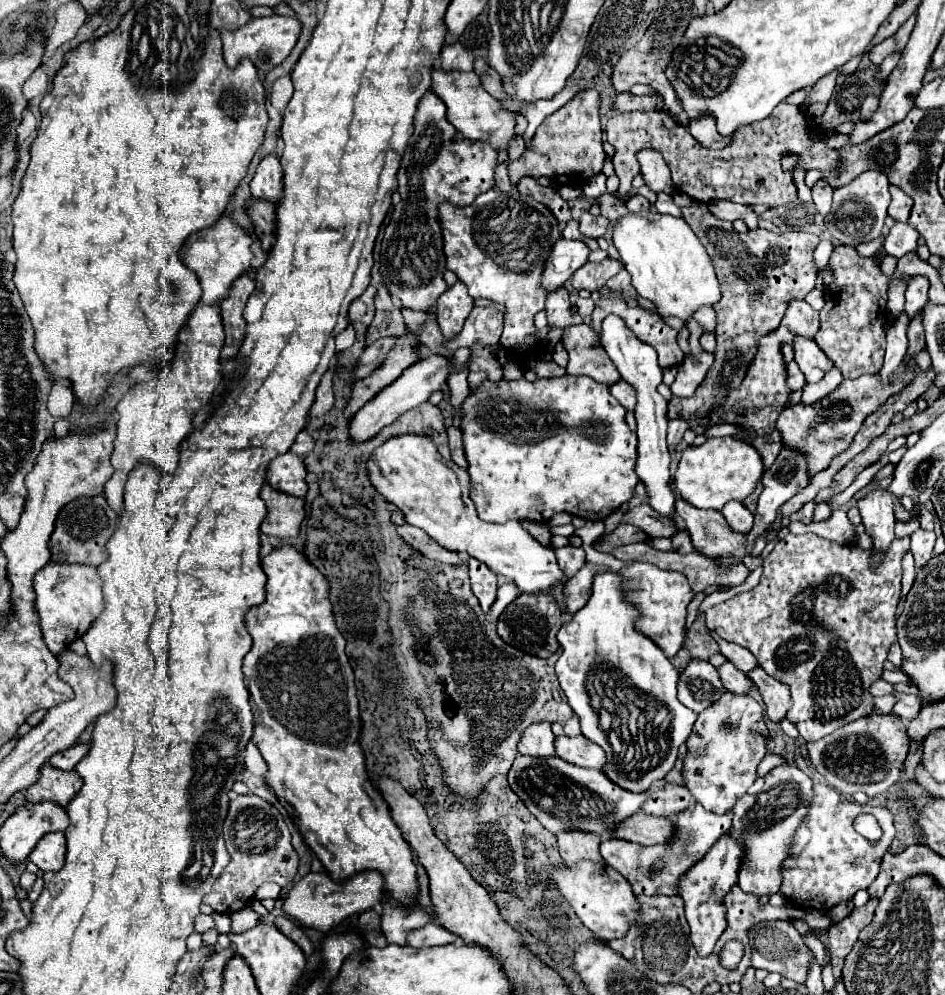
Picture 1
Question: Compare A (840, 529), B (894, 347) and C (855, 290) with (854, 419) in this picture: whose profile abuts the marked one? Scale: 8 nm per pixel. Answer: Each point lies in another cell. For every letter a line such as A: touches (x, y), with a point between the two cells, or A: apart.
A: apart
B: touches (883, 381)
C: touches (860, 376)

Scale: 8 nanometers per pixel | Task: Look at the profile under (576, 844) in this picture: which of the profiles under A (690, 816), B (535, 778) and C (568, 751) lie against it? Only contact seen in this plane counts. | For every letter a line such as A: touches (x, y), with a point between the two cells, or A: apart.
A: touches (600, 852)
B: touches (581, 832)
C: apart

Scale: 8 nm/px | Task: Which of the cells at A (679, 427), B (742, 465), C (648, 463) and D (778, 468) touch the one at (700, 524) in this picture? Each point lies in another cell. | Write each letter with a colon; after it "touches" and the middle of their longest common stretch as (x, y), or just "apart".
A: apart
B: touches (695, 505)
C: touches (674, 505)
D: touches (745, 544)

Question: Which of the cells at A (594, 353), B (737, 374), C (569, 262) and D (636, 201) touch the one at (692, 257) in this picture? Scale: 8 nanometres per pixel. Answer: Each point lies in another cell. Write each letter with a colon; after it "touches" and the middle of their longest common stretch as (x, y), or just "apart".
A: apart
B: touches (708, 257)
C: apart
D: touches (639, 211)

